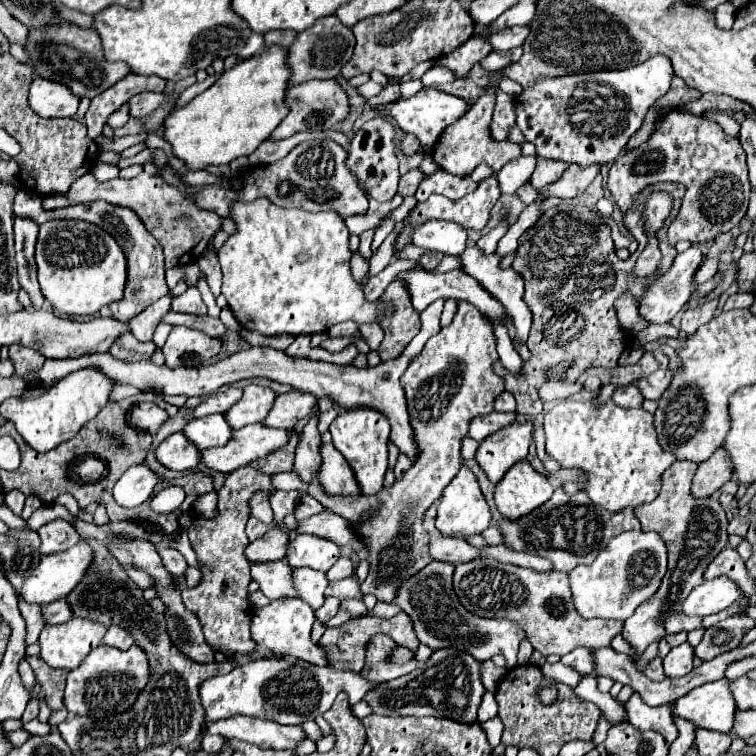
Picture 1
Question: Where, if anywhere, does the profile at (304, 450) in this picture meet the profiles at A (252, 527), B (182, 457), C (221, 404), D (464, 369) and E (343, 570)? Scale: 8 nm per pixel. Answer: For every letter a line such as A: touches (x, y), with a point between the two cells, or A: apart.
A: apart
B: apart
C: apart
D: touches (303, 478)
E: apart

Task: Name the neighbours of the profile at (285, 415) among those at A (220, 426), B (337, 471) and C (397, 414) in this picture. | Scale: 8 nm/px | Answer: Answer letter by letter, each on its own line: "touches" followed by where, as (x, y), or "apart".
A: apart
B: apart
C: touches (305, 392)

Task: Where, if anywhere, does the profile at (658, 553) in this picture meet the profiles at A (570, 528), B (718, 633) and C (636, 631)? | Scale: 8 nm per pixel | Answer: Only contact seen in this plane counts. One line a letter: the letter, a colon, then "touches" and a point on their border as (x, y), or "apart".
A: touches (603, 548)
B: apart
C: touches (665, 572)

